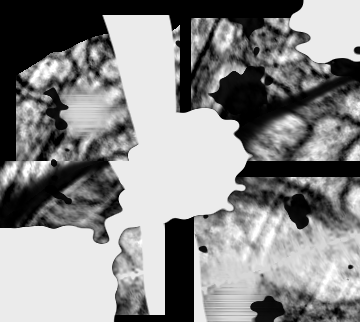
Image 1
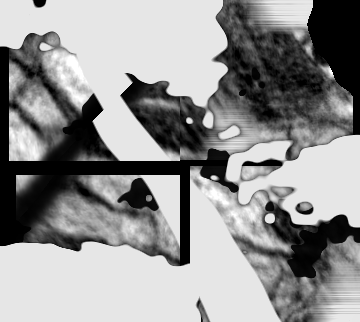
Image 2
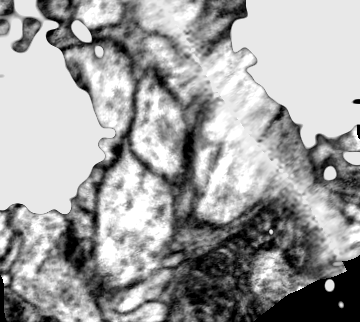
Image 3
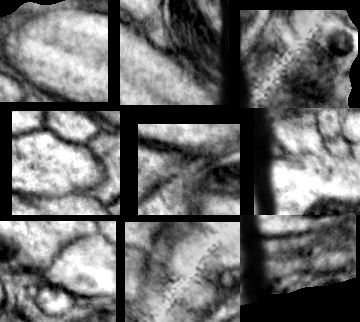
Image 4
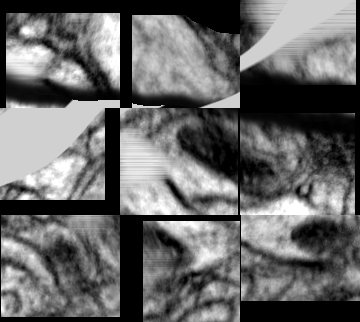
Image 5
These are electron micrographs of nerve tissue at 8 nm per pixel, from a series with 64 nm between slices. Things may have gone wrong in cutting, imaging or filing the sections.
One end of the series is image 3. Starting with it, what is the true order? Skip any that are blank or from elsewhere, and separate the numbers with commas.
3, 1, 5, 2, 4

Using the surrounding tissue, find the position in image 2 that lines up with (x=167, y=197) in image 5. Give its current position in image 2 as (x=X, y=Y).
(x=89, y=207)

